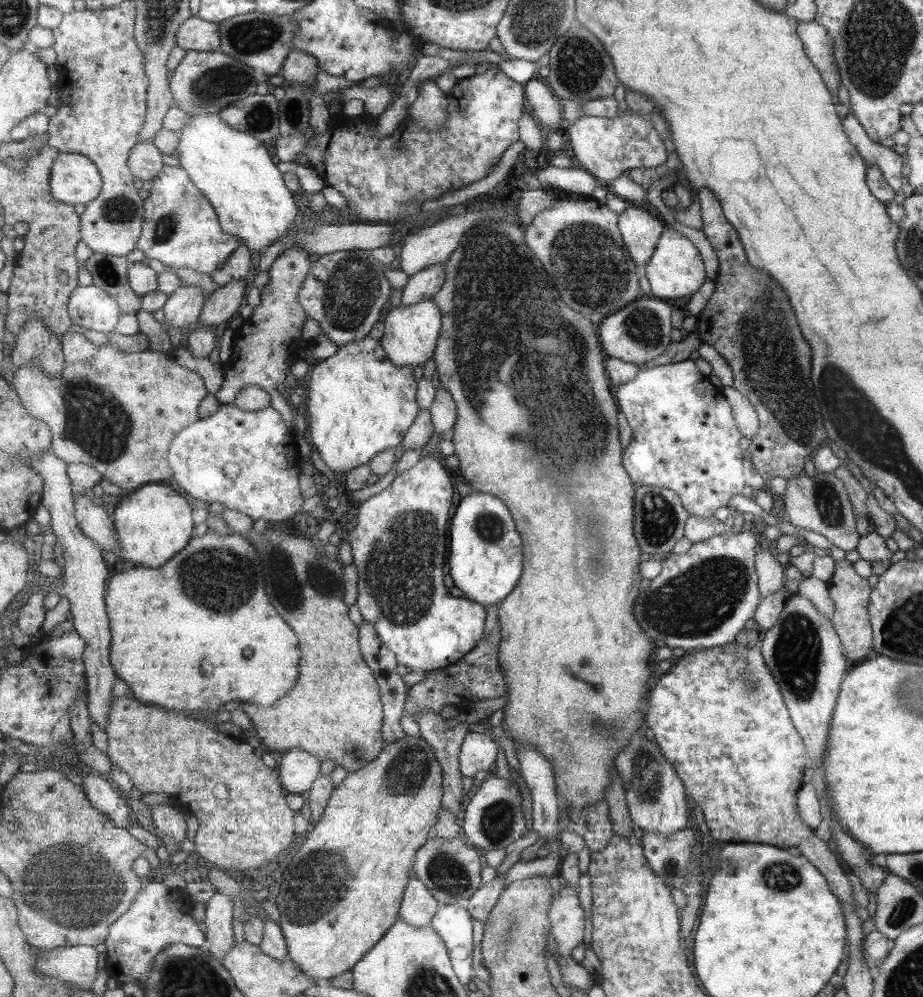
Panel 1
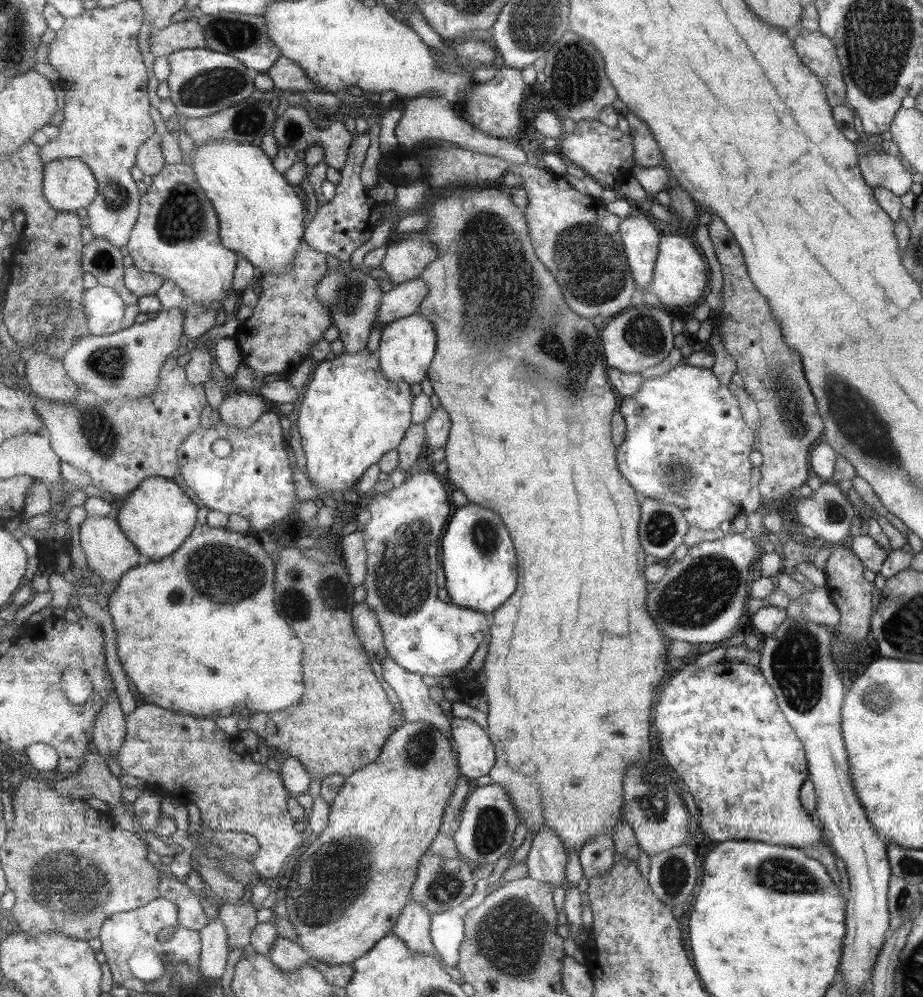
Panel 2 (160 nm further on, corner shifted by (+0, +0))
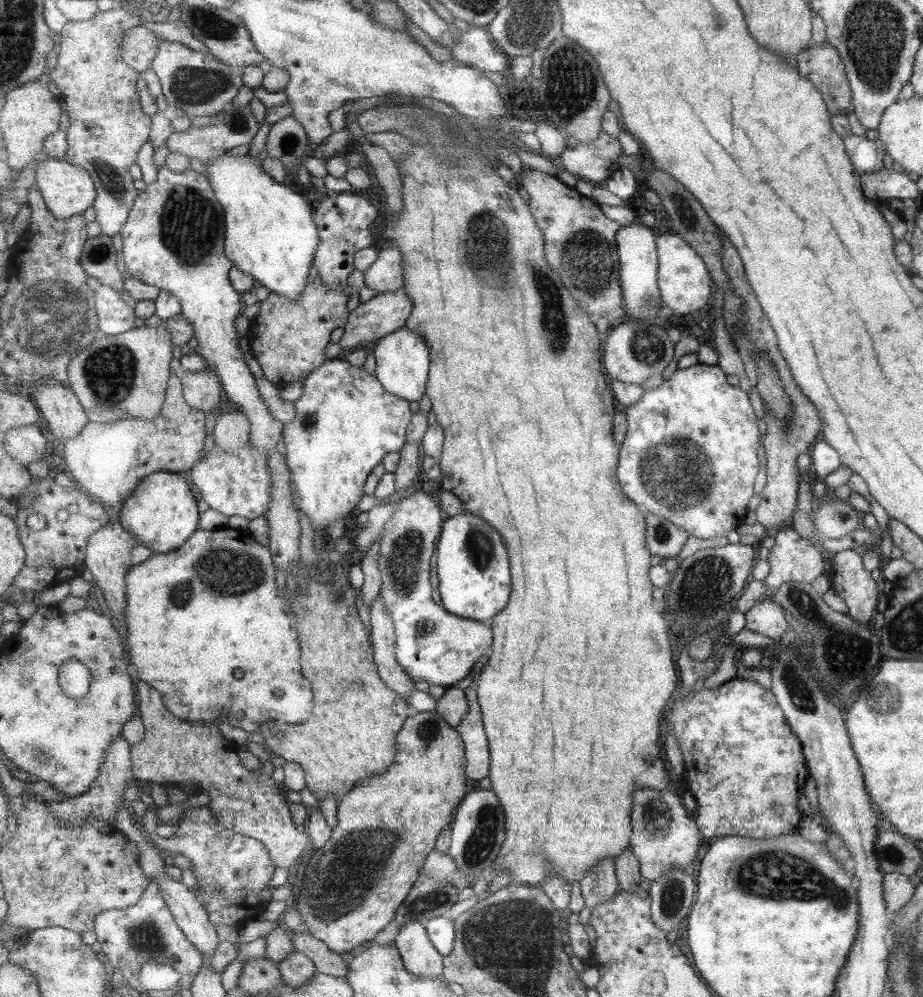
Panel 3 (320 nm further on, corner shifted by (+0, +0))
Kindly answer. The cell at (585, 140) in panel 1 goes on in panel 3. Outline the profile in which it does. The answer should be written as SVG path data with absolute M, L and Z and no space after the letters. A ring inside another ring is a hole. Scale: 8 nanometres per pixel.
M601 130L591 144L579 141L574 149L568 147L561 158L563 170L601 185L620 167L615 161L619 154L622 154L622 148L617 140Z

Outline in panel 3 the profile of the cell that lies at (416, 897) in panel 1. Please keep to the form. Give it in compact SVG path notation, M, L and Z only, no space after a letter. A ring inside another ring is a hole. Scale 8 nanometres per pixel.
M406 924L401 927L393 943L401 953L405 968L415 976L444 975L444 956L429 938L426 924Z

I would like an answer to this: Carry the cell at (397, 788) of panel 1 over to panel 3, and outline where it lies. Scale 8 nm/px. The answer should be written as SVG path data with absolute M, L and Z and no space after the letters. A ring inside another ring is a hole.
M436 710L429 712L415 712L406 720L401 733L397 735L397 757L395 763L389 771L383 774L376 774L369 778L364 778L356 784L356 788L345 796L337 808L337 825L333 828L331 840L325 848L316 851L312 856L303 883L301 884L299 899L295 904L295 909L301 914L303 925L308 927L315 938L322 940L331 950L345 956L345 954L357 953L361 944L371 942L373 938L377 938L377 934L396 918L397 909L405 902L408 894L412 891L416 882L420 879L423 869L426 866L428 857L436 850L436 842L444 831L445 827L453 824L456 818L456 810L463 803L467 794L467 757L466 748L463 738L453 726L449 726L448 720L441 716Z

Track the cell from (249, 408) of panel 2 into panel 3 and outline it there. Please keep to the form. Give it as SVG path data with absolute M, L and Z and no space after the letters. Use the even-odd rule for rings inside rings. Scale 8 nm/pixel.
M238 410L217 414L213 431L215 444L225 452L237 452L250 442L251 425L248 418Z

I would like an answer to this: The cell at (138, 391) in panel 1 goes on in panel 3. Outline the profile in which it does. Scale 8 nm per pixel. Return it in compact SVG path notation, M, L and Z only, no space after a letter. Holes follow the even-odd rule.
M175 373L169 379L167 400L164 410L157 420L143 420L142 418L129 418L118 420L116 424L90 422L79 436L63 441L63 456L61 458L66 469L76 479L78 487L87 490L91 495L108 506L122 504L136 491L144 479L156 472L182 473L192 471L193 467L205 448L205 412L197 410L188 404L184 396L184 384L181 373Z

